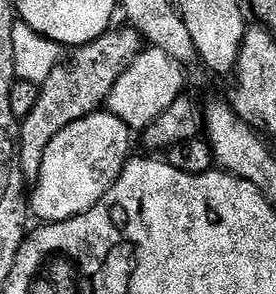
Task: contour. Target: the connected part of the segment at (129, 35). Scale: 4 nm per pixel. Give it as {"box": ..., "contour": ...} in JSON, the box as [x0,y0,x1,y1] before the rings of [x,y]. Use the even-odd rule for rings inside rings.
{"box":[21,28,143,164],"contour":[[[110,28],[103,36],[86,46],[76,47],[73,54],[57,66],[55,72],[43,83],[33,111],[23,119],[21,125],[21,144],[23,154],[33,164],[40,163],[43,151],[49,147],[51,140],[67,124],[83,120],[89,114],[96,114],[108,103],[117,81],[127,72],[133,61],[142,54],[143,35],[138,30]]]}

